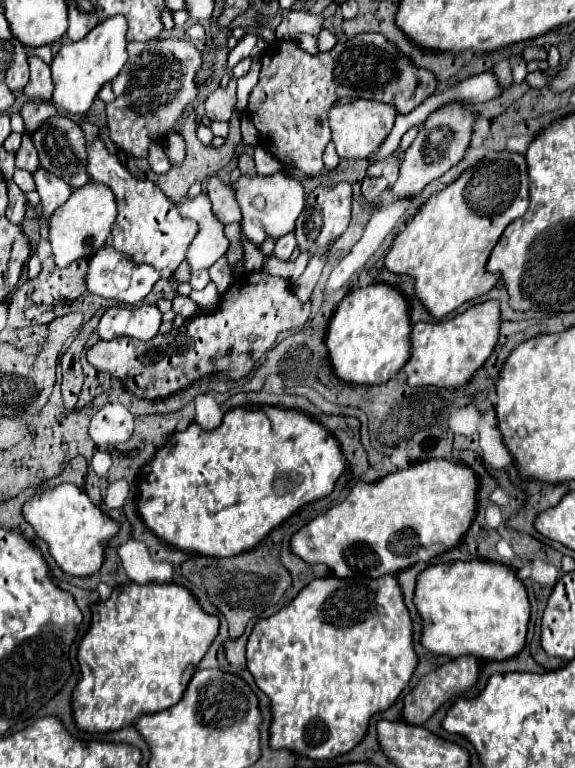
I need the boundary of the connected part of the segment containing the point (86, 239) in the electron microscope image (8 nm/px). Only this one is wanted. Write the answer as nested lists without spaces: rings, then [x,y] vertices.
[[[88,182],[74,190],[50,220],[50,242],[54,250],[54,262],[58,268],[66,268],[76,260],[88,260],[96,248],[104,248],[112,236],[112,224],[116,222],[114,194],[100,182]]]

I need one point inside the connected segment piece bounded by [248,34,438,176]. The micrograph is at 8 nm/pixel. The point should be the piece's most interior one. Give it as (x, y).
(292, 122)

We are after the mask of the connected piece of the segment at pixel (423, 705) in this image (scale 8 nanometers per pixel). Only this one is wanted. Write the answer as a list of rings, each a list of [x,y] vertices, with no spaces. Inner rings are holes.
[[[462,656],[458,660],[452,660],[452,662],[444,664],[444,666],[440,666],[438,670],[426,674],[418,682],[418,686],[404,698],[404,720],[408,724],[424,726],[446,700],[450,700],[456,694],[472,690],[478,684],[478,674],[480,674],[480,662],[474,656]]]

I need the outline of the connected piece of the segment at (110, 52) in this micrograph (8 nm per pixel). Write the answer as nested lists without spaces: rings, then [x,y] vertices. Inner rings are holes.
[[[114,16],[98,24],[88,36],[84,36],[78,42],[70,42],[62,46],[52,60],[52,82],[54,82],[54,94],[52,104],[60,108],[66,114],[84,116],[90,106],[94,104],[94,98],[102,90],[104,84],[112,82],[122,66],[126,64],[126,20],[124,16]]]

